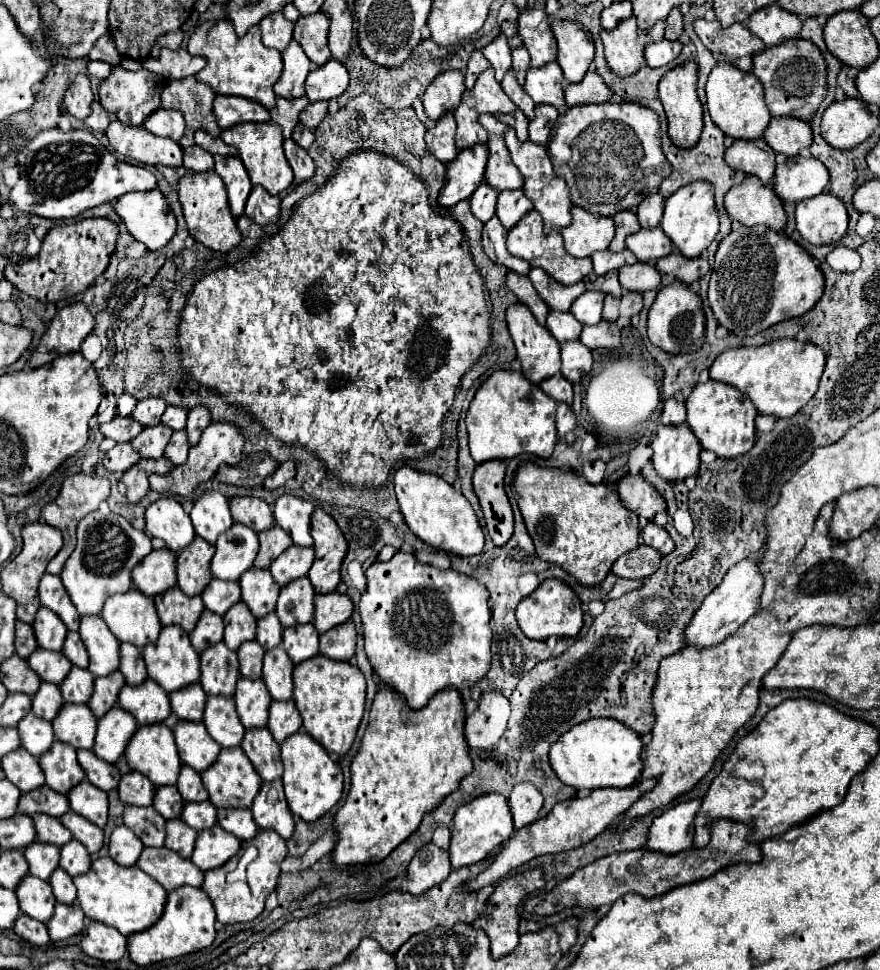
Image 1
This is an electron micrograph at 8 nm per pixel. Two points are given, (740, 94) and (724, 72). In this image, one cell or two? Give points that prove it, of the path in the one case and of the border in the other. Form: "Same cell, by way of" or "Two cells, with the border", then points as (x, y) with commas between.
Same cell, by way of (732, 82)

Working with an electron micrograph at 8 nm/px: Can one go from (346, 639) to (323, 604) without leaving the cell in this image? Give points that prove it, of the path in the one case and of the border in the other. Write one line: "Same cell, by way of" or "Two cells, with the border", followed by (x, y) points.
Two cells, with the border (319, 634), (324, 634), (326, 633), (326, 631), (329, 631), (330, 629), (333, 629), (334, 627), (344, 624), (346, 621), (350, 620)

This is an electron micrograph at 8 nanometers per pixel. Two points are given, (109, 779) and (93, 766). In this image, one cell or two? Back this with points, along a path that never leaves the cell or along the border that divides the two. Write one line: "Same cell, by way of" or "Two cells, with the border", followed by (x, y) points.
Same cell, by way of (102, 772)

